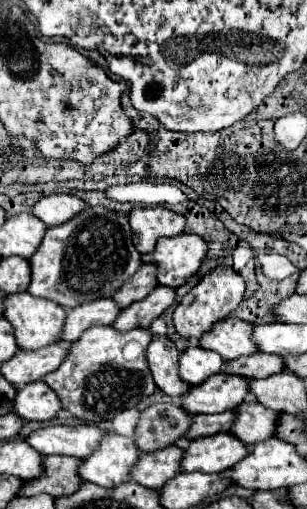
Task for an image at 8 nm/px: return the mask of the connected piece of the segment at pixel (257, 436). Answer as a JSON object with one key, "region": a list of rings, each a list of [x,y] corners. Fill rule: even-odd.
{"region":[[[243,401],[239,407],[233,409],[235,421],[231,423],[229,433],[241,439],[245,445],[275,437],[275,423],[279,413],[255,403]]]}

